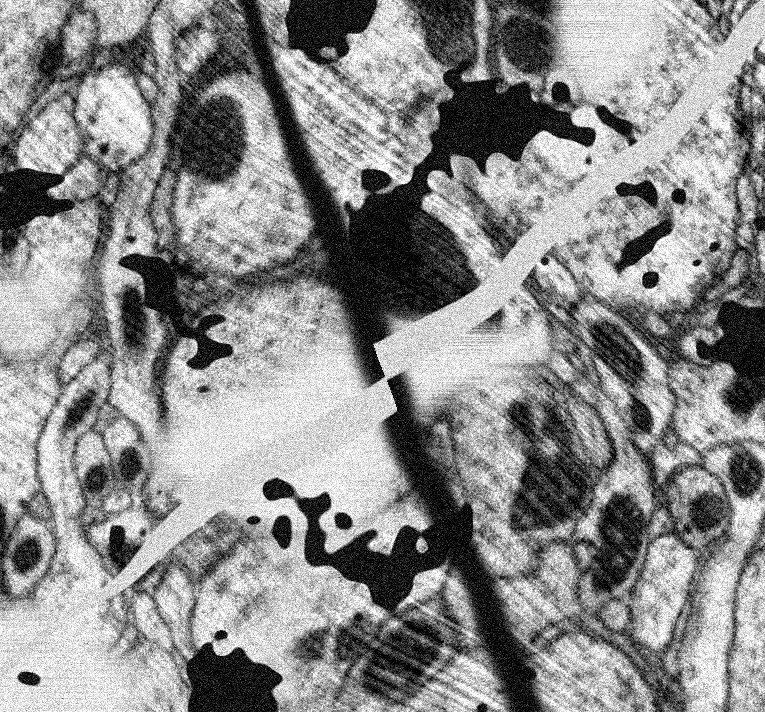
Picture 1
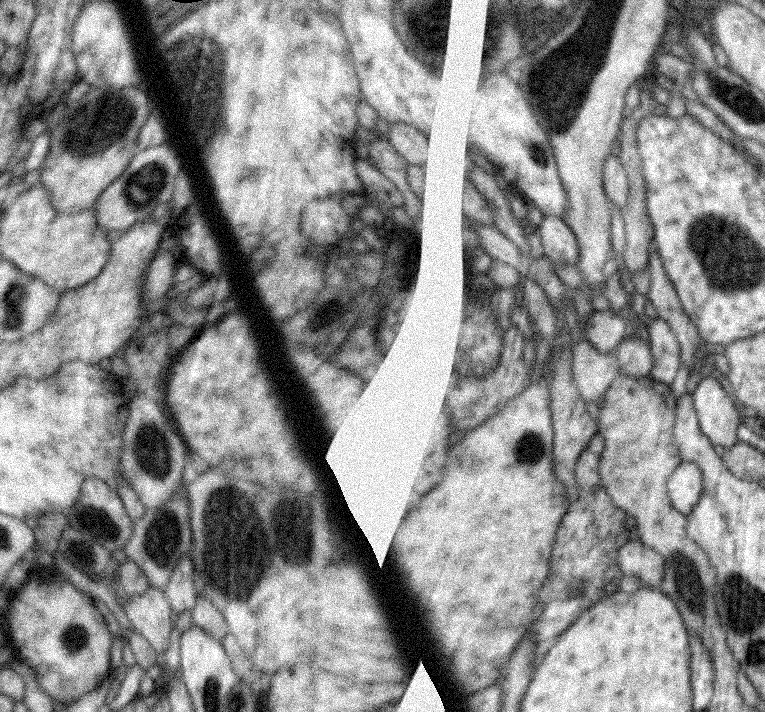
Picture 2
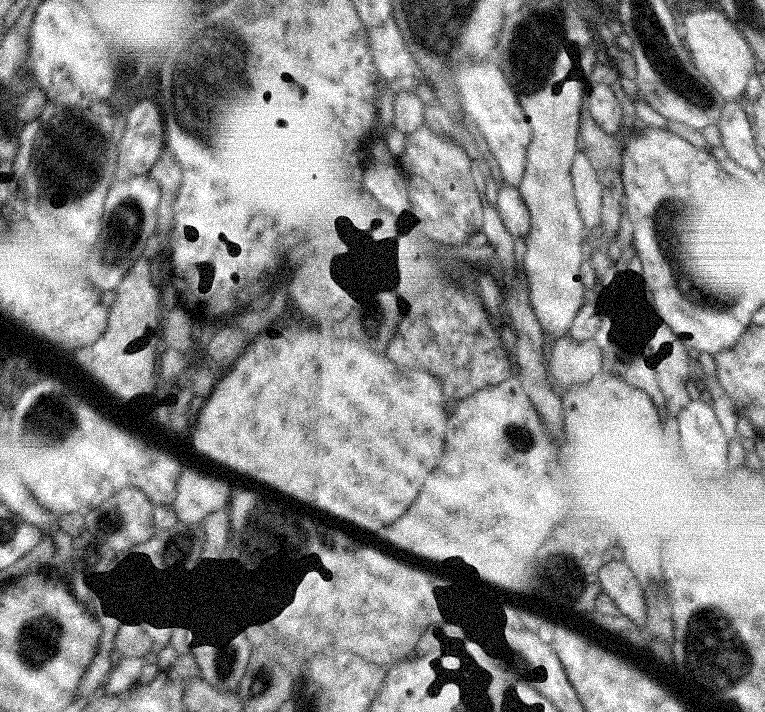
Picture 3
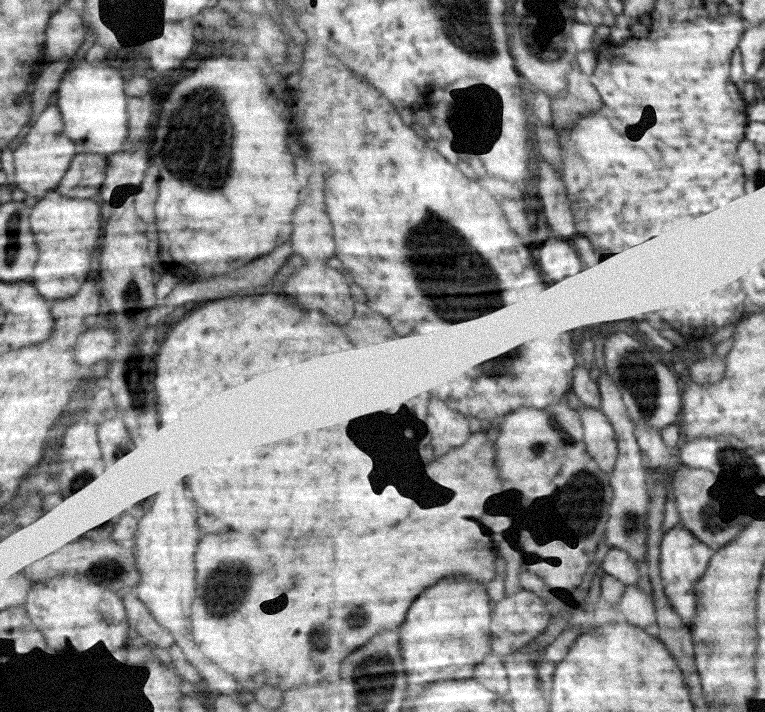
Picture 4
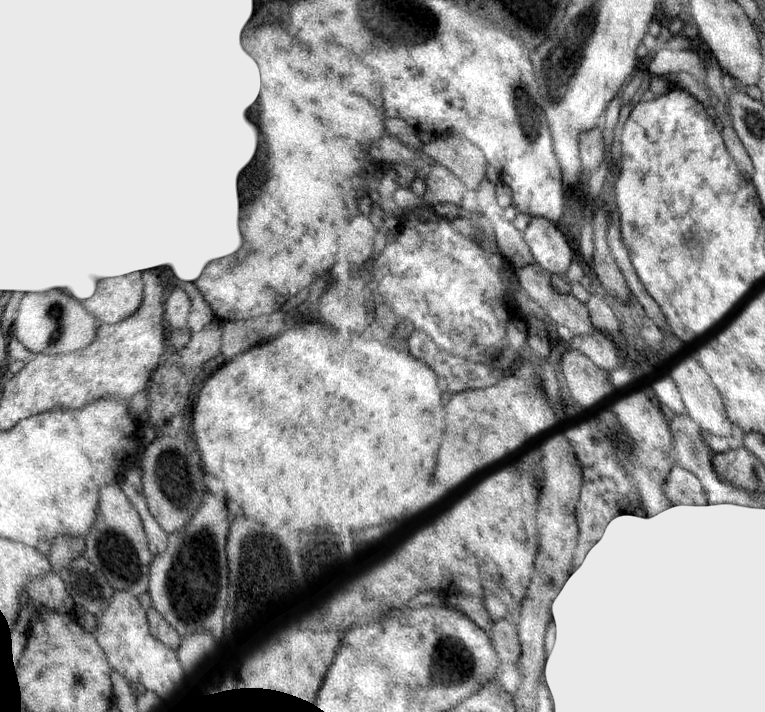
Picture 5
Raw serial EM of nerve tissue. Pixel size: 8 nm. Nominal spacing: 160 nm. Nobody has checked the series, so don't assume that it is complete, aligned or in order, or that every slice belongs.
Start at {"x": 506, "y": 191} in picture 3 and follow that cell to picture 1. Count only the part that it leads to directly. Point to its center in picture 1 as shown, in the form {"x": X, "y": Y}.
{"x": 556, "y": 282}

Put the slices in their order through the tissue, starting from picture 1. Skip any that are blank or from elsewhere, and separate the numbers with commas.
1, 4, 5, 2, 3

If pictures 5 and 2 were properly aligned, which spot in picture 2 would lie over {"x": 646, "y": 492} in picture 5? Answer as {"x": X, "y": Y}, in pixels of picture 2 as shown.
{"x": 641, "y": 500}

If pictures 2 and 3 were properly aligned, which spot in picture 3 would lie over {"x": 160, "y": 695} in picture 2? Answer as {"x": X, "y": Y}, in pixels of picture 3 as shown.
{"x": 148, "y": 691}

